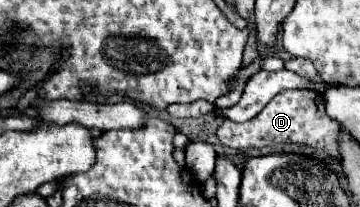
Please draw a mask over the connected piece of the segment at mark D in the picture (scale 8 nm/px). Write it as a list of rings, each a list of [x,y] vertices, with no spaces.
[[[290,89],[278,93],[254,119],[244,123],[234,123],[224,119],[224,123],[218,127],[218,139],[222,145],[246,151],[246,149],[262,149],[268,145],[280,145],[280,143],[298,143],[298,145],[312,145],[314,149],[322,151],[326,159],[342,161],[340,157],[340,125],[332,121],[324,111],[324,97],[316,91],[300,91]]]

